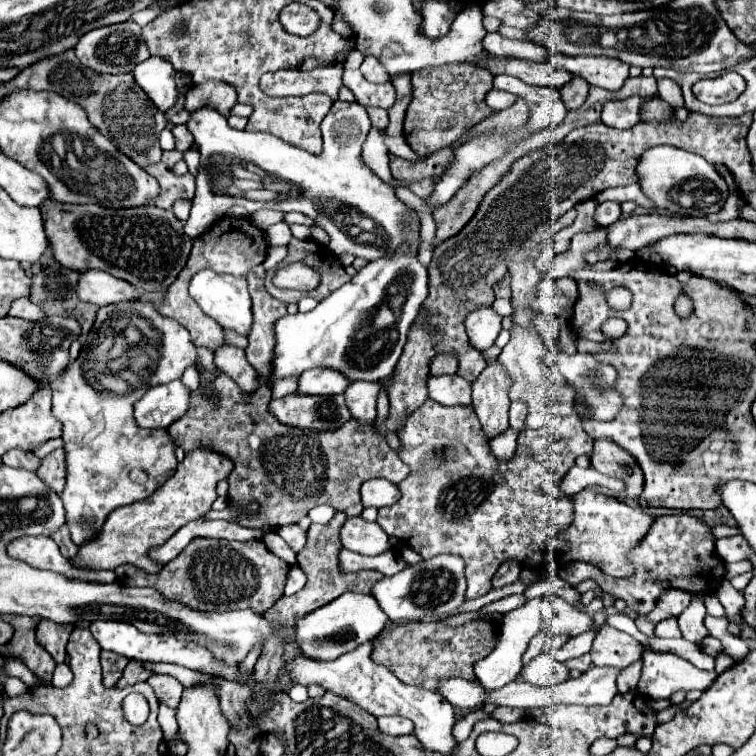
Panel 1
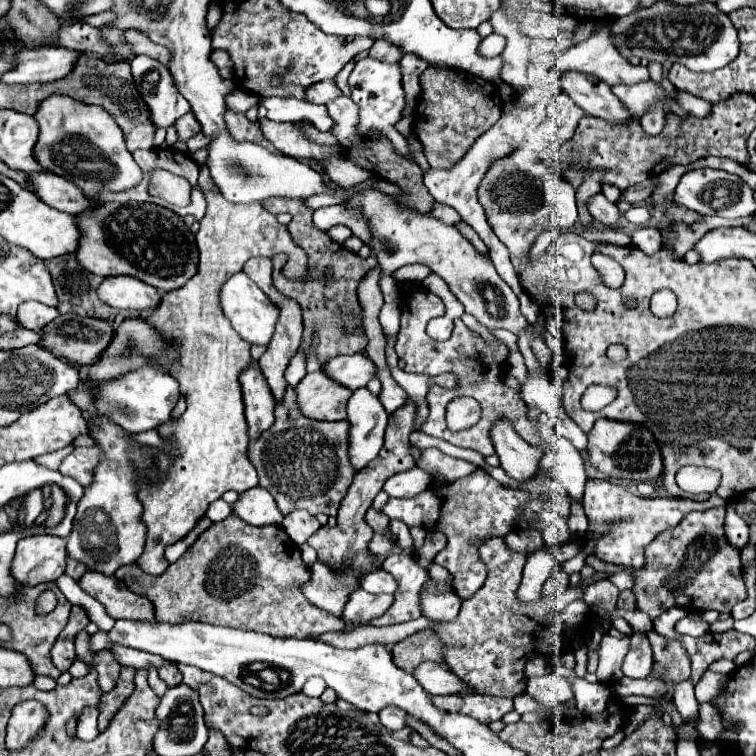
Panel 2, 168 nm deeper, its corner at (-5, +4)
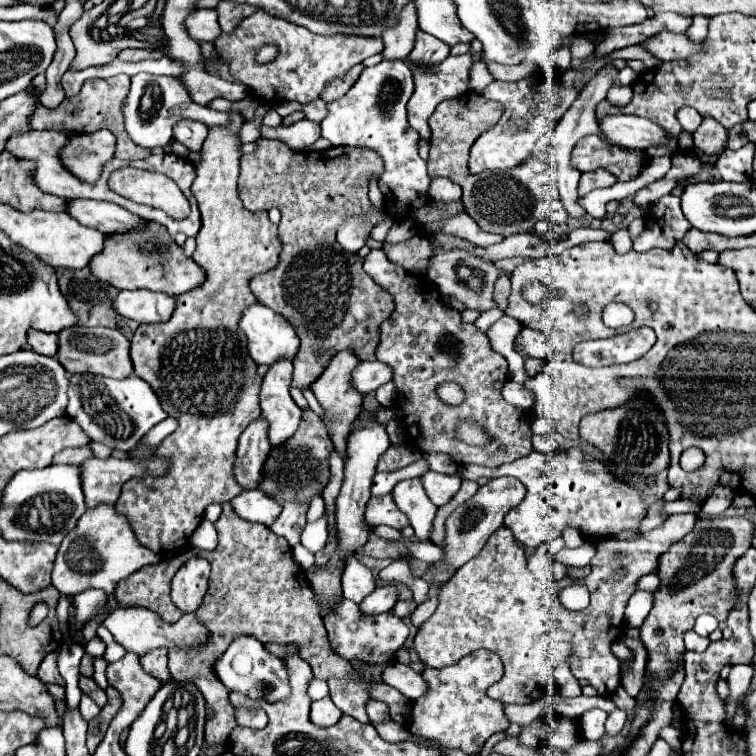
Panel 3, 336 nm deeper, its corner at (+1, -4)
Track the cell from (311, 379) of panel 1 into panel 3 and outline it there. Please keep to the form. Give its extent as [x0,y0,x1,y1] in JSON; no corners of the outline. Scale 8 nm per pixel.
[351,362,391,394]

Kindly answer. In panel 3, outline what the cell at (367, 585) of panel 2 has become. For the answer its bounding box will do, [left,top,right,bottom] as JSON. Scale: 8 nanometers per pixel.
[341,554,375,604]

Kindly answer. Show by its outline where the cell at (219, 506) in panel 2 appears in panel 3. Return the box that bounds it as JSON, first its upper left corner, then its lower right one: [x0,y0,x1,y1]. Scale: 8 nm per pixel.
[189,518,217,550]

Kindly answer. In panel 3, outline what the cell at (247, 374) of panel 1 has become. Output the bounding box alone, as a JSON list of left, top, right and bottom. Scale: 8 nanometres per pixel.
[235,416,271,490]

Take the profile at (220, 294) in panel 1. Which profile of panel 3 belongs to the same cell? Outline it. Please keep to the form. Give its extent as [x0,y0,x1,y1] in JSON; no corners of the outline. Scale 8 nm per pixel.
[239,302,299,364]

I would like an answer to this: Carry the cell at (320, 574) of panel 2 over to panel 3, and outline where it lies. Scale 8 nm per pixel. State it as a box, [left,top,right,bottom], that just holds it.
[325,594,409,664]

